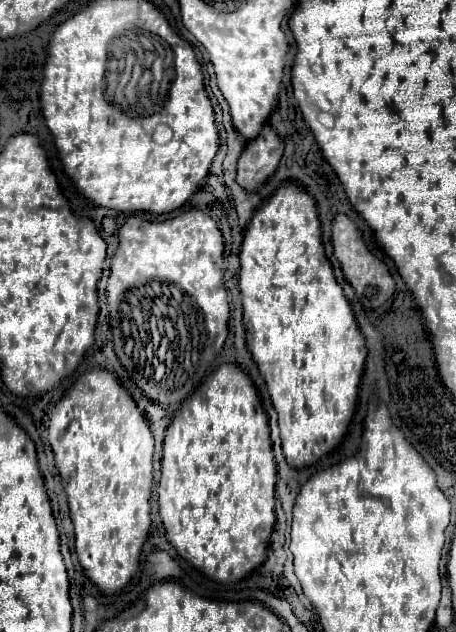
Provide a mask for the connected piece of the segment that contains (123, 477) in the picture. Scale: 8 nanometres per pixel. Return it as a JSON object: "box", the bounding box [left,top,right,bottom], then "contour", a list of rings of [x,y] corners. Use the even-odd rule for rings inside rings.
{"box":[49,369,153,595],"contour":[[[93,369],[93,371],[87,371],[79,377],[79,381],[73,385],[73,389],[55,405],[53,413],[51,413],[51,419],[49,419],[49,445],[51,445],[51,451],[55,455],[55,467],[57,467],[57,473],[61,477],[61,483],[63,483],[63,489],[67,493],[67,503],[69,503],[69,515],[71,515],[71,521],[73,521],[73,527],[75,527],[75,553],[79,557],[79,563],[85,571],[85,575],[89,577],[89,581],[105,595],[113,595],[117,591],[121,591],[129,581],[131,577],[137,573],[137,567],[139,567],[139,555],[141,555],[141,549],[143,549],[143,543],[149,535],[149,527],[151,527],[151,487],[153,487],[153,435],[151,435],[151,429],[149,429],[149,423],[147,419],[143,417],[143,413],[139,411],[139,407],[135,405],[133,397],[125,391],[125,387],[117,381],[117,377],[105,369]]]}

